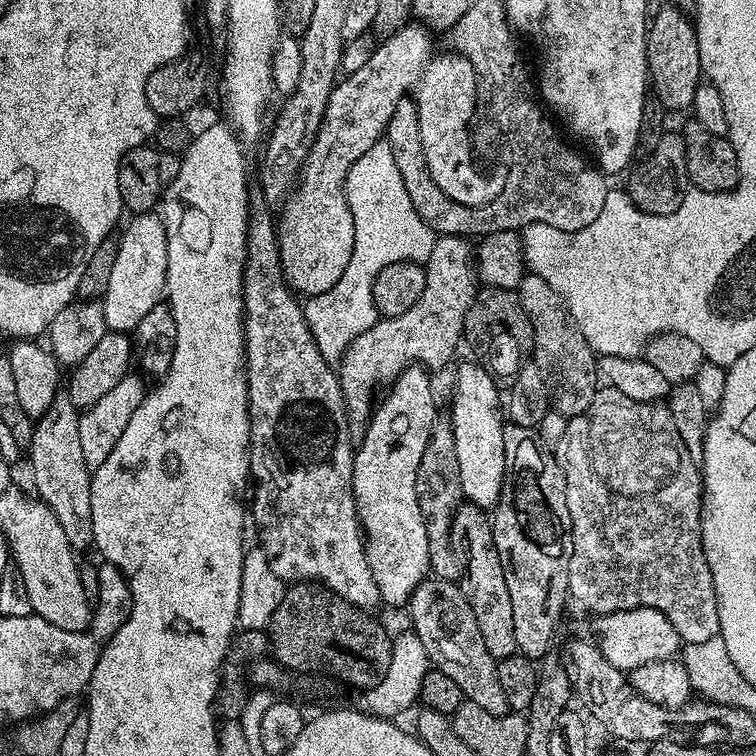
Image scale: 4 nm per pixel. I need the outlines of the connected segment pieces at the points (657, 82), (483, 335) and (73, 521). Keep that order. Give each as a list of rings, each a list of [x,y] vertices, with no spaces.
[[[665,6],[651,17],[646,38],[646,58],[650,92],[655,103],[661,104],[669,113],[680,112],[696,100],[696,91],[702,84],[702,69],[698,54],[696,25],[688,20],[683,11],[675,6]]]
[[[481,287],[472,299],[470,310],[466,310],[463,339],[476,351],[475,359],[490,375],[500,382],[511,381],[531,357],[534,342],[534,330],[530,318],[526,318],[519,291]]]
[[[58,394],[53,398],[53,404],[39,419],[35,421],[32,430],[32,442],[27,445],[26,452],[32,455],[32,480],[36,483],[35,495],[44,501],[61,524],[66,533],[66,542],[70,542],[73,549],[93,547],[92,535],[94,534],[94,522],[90,514],[90,486],[92,478],[90,469],[82,458],[82,442],[78,438],[78,426],[80,425],[80,412],[72,405],[72,399],[66,394]]]

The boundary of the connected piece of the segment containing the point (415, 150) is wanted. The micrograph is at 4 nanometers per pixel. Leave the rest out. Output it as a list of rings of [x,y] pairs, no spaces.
[[[403,96],[398,100],[398,105],[394,108],[394,114],[391,115],[390,122],[385,128],[384,139],[390,146],[391,156],[394,158],[395,168],[402,175],[403,185],[406,186],[406,192],[410,196],[414,208],[420,217],[432,227],[435,233],[446,236],[462,236],[472,238],[472,208],[464,206],[461,203],[447,199],[439,190],[432,175],[429,174],[429,166],[425,162],[424,148],[421,146],[420,126],[416,123],[417,104],[413,97]]]

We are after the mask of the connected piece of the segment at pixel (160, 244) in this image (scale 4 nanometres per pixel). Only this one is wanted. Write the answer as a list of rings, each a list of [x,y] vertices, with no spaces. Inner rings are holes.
[[[155,211],[141,212],[131,219],[128,225],[123,225],[124,233],[118,236],[118,258],[114,258],[110,286],[106,286],[102,297],[108,331],[121,334],[134,330],[145,314],[161,303],[166,292],[164,283],[168,269],[168,239],[164,221]]]

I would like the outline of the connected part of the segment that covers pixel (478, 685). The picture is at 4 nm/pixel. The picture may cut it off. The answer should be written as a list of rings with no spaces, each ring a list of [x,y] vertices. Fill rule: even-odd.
[[[435,578],[424,579],[408,600],[407,612],[412,619],[411,631],[422,642],[431,667],[454,678],[464,699],[474,702],[474,706],[482,706],[482,710],[495,716],[509,715],[506,694],[502,694],[502,686],[498,686],[498,662],[490,654],[490,650],[486,650],[486,642],[482,642],[474,610],[470,610],[470,602],[466,602],[459,583]]]

